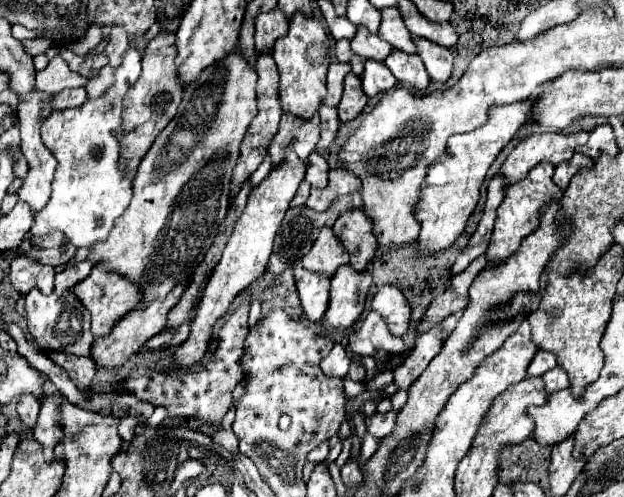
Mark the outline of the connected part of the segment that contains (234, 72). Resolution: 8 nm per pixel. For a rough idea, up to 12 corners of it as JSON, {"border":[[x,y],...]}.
{"border":[[257,73],[183,91],[87,261],[141,301],[189,281],[229,209]]}

